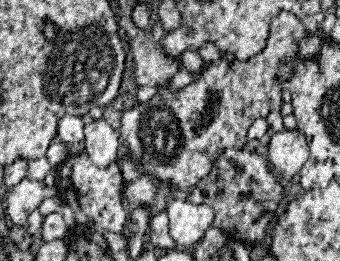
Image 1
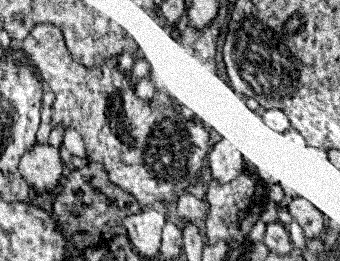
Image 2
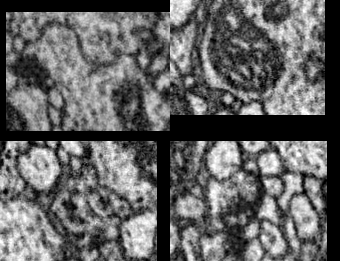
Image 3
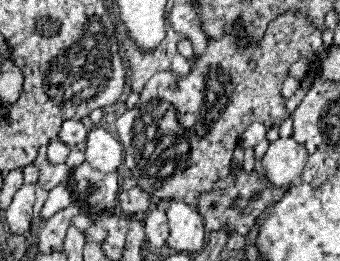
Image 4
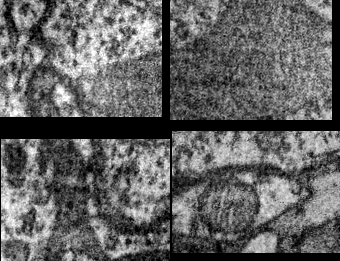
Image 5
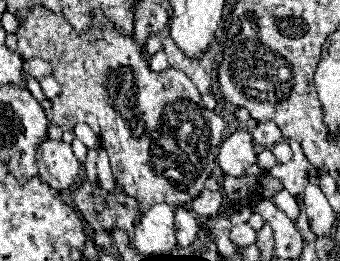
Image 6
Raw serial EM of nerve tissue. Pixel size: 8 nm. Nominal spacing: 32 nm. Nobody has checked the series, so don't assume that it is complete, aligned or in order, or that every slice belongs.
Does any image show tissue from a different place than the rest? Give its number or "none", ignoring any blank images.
5

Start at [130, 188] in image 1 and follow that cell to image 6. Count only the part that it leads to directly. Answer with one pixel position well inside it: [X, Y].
[208, 206]

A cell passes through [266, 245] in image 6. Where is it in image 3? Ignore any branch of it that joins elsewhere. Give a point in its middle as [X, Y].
[253, 253]

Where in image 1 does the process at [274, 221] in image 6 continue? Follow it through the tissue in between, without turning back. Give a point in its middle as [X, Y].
[53, 227]

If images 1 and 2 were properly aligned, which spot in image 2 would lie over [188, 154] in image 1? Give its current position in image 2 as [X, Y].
[141, 166]

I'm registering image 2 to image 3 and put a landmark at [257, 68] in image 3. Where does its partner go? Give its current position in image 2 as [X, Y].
[277, 80]

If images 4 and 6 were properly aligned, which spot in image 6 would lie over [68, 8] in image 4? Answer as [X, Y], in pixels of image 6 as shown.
[271, 8]

